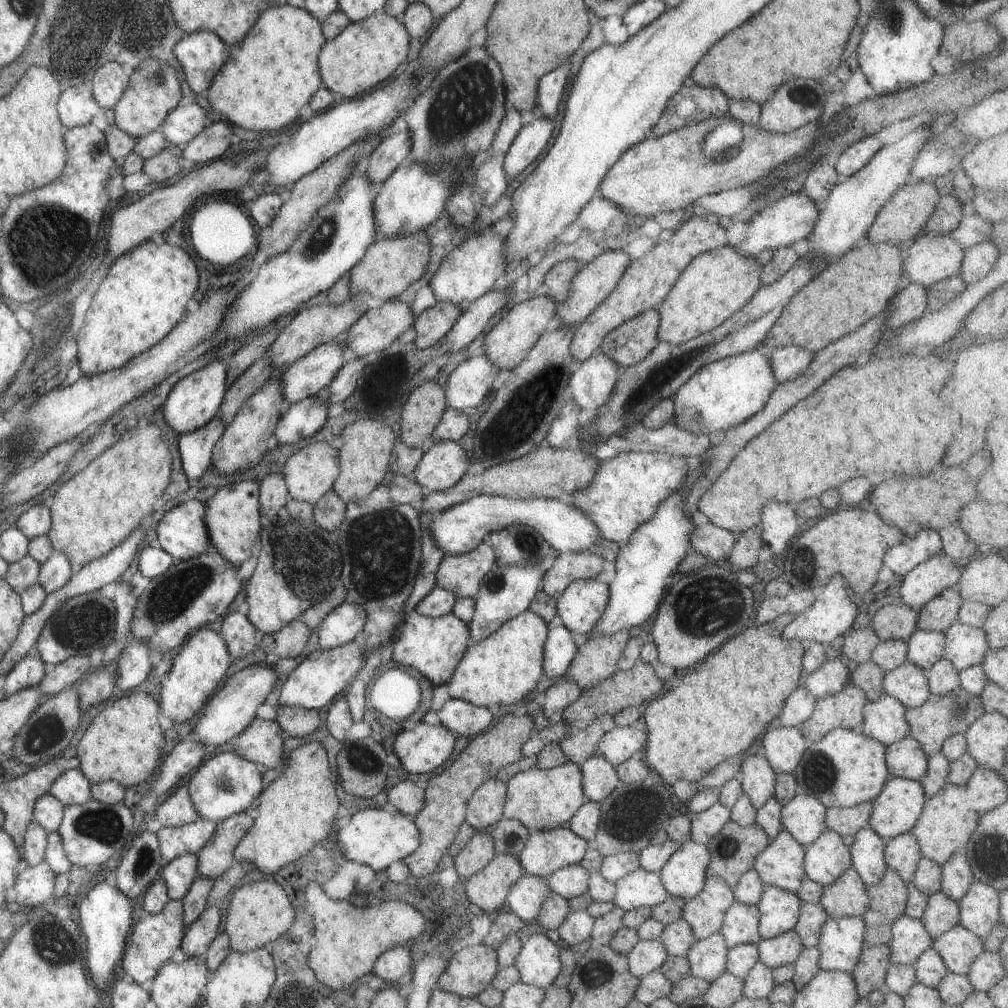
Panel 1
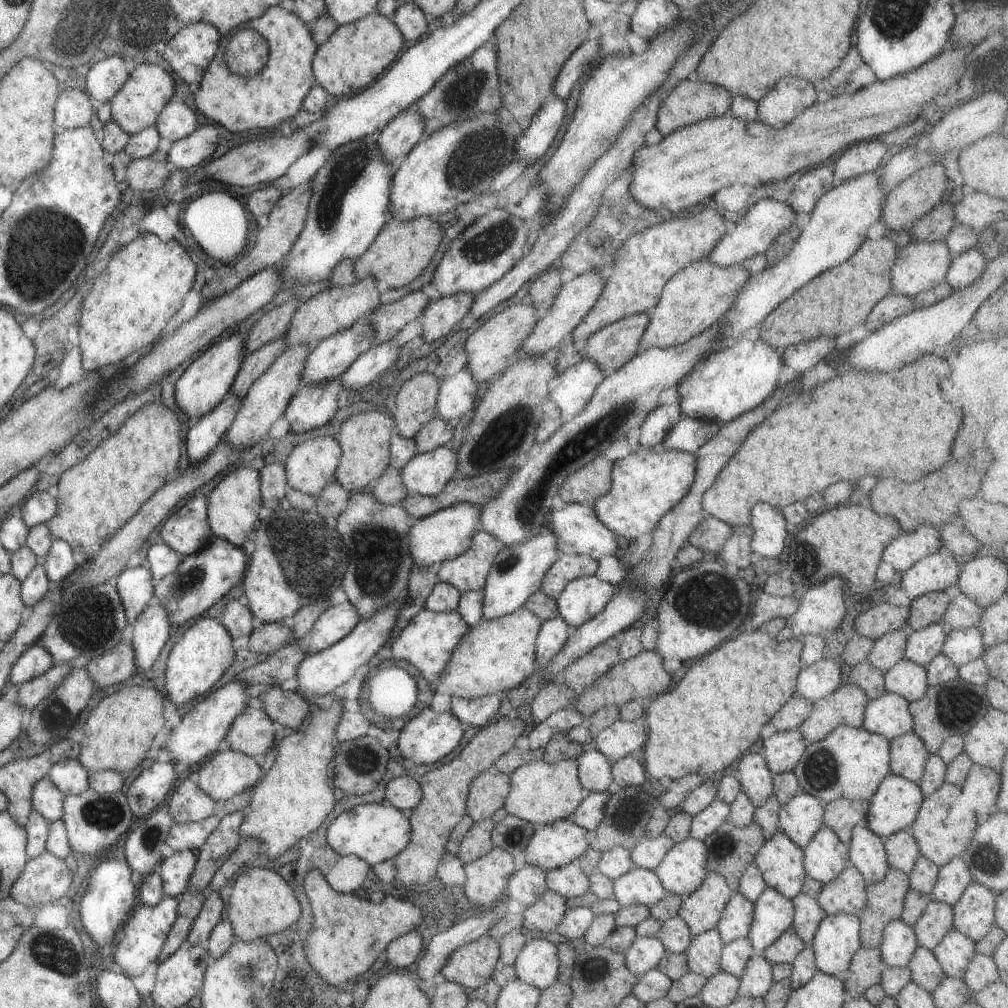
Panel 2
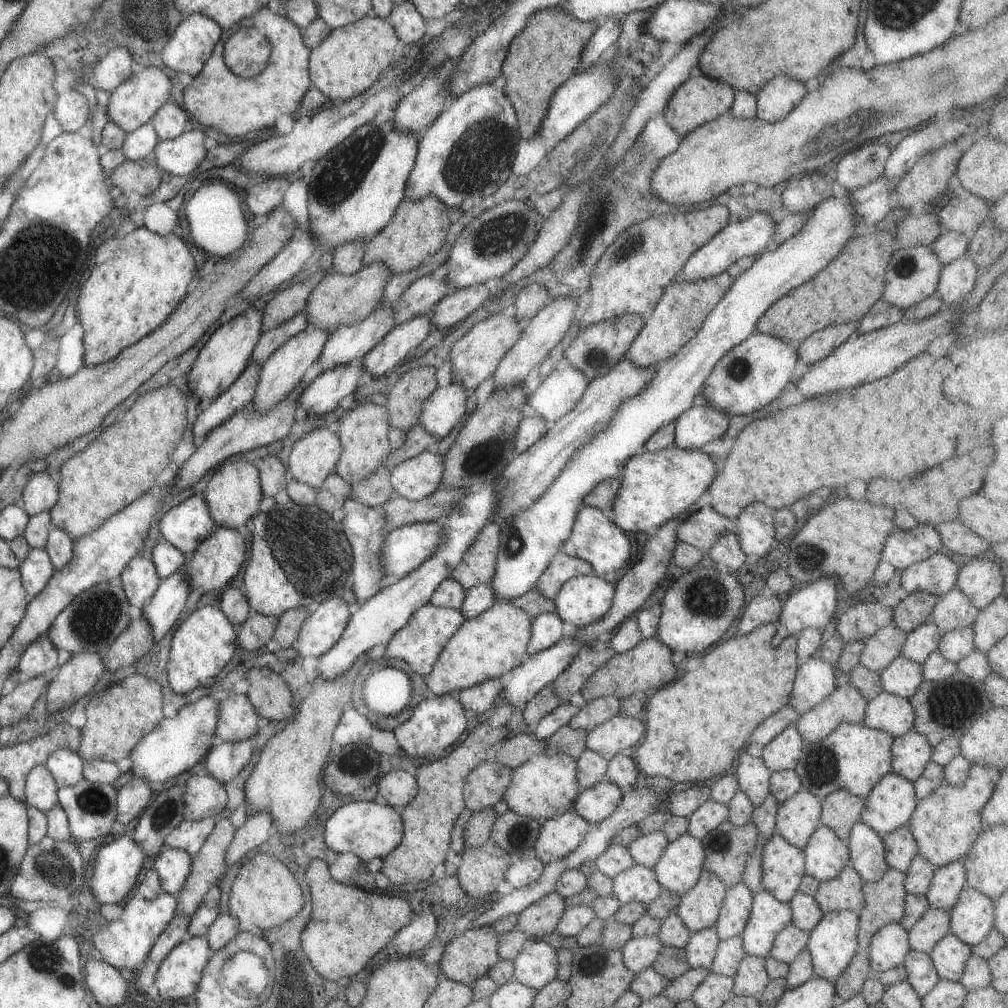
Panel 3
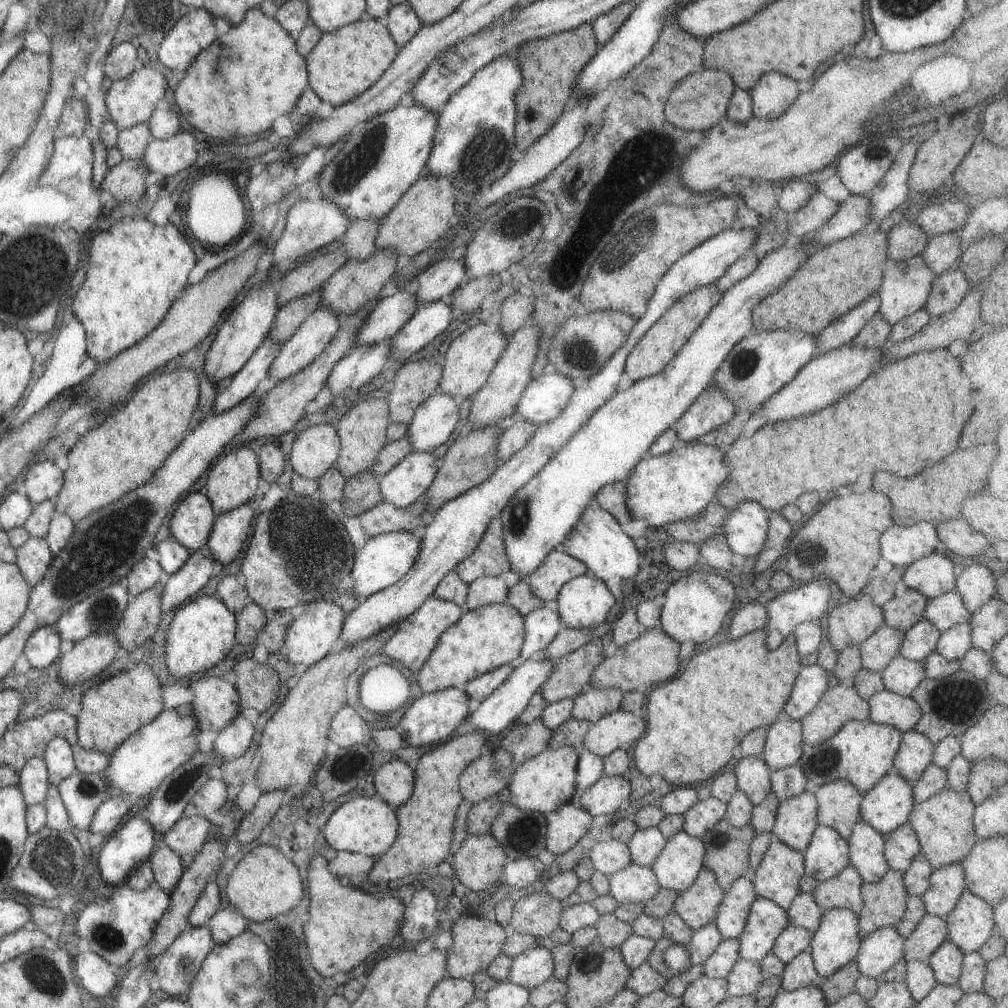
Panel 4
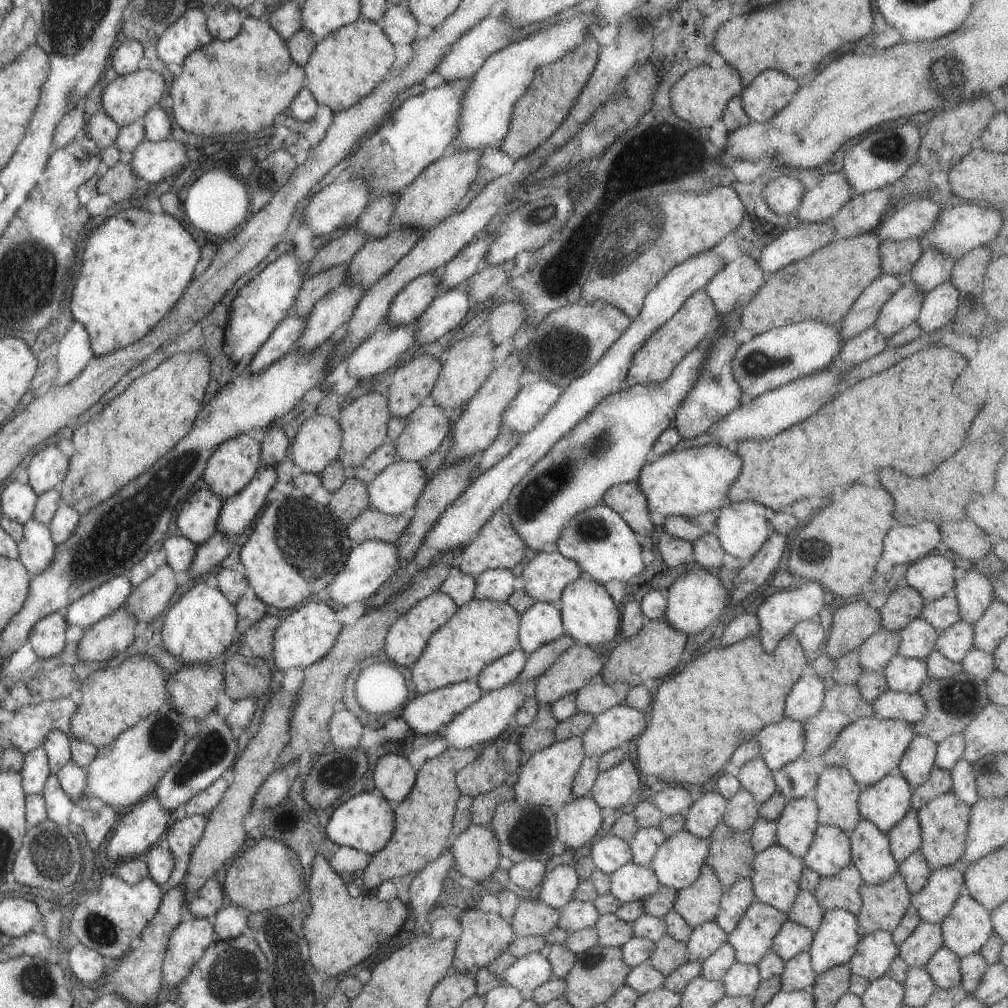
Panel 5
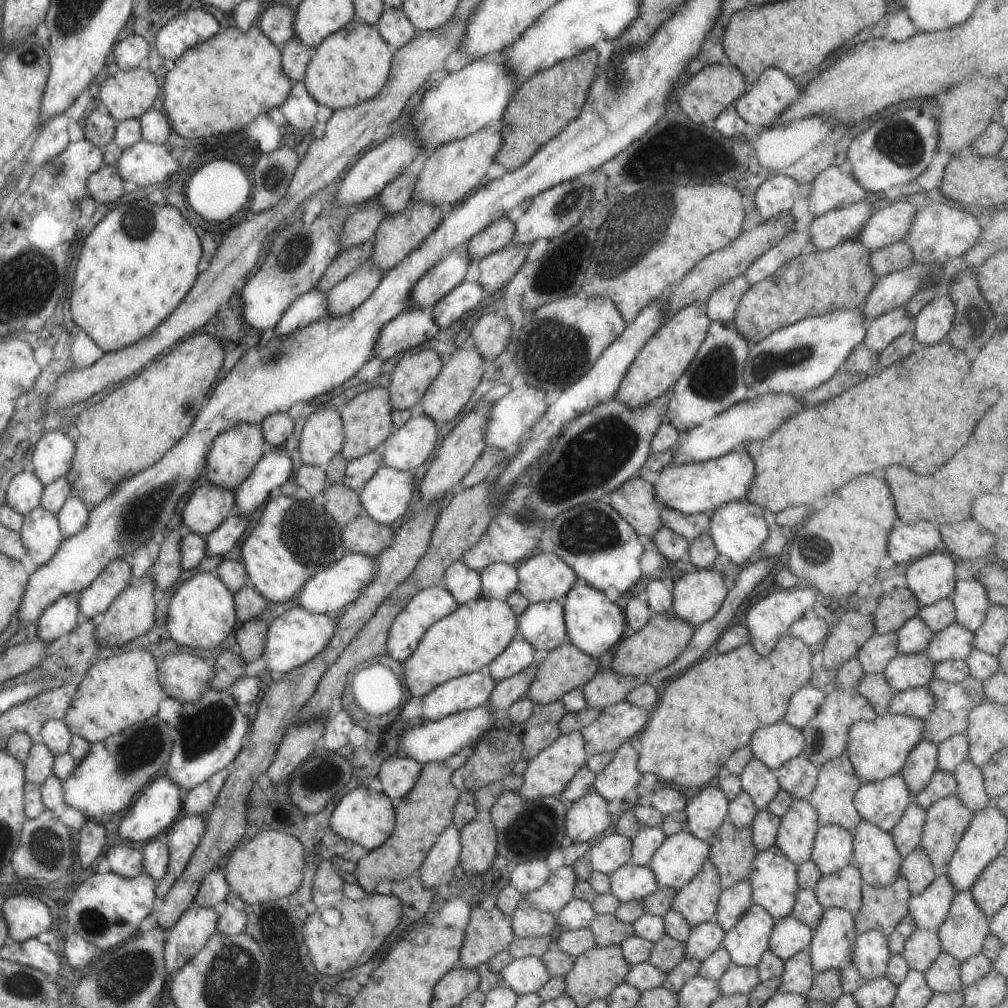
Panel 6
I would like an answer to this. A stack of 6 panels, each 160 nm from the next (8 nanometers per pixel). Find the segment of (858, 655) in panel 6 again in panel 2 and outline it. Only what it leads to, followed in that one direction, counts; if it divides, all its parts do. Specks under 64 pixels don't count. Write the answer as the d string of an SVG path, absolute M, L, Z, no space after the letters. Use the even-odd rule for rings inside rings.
M894 630L873 641L866 661L884 673L904 658L907 630Z

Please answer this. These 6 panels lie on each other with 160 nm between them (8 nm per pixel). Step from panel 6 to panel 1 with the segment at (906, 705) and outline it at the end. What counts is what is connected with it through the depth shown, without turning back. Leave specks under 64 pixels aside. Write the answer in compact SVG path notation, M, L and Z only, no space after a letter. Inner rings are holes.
M883 694L877 700L865 703L858 731L884 747L889 746L909 735L905 711L906 708L899 701Z

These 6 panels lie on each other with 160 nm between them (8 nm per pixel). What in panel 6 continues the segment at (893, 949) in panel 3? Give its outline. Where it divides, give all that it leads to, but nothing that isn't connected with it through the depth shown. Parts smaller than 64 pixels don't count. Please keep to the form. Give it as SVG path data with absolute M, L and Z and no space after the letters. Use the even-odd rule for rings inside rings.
M870 930L854 938L851 963L866 982L884 976L891 955L886 936L878 930Z

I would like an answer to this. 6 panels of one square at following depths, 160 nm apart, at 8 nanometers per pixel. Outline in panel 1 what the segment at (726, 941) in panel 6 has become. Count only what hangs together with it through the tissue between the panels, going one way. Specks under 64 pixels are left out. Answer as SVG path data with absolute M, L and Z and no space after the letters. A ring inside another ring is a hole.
M766 886L755 905L759 911L759 936L761 939L770 939L792 928L801 902L796 893Z

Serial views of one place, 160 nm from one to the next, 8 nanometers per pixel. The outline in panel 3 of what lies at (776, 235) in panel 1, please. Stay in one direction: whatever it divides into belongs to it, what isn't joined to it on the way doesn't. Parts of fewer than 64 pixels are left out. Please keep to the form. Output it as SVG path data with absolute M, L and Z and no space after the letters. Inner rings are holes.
M751 212L745 220L741 221L732 218L713 238L691 254L681 266L681 270L674 276L673 281L691 282L706 279L726 271L733 262L741 257L761 254L773 236L775 225L774 220L765 213Z

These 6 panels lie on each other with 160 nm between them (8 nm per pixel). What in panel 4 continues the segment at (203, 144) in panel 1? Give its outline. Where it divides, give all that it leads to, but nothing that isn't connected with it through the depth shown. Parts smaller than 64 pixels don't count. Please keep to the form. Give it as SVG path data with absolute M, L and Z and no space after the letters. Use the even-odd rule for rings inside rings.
M180 131L167 139L147 142L140 160L147 172L169 177L189 168L195 156L195 138Z

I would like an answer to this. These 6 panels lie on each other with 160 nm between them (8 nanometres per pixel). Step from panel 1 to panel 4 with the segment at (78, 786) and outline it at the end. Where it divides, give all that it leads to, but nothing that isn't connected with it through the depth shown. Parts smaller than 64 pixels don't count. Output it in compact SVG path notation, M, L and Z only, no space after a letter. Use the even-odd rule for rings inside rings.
M55 736L47 742L42 753L43 762L48 776L48 783L57 786L63 778L67 778L73 773L74 768L72 760L72 751L70 745L60 738Z

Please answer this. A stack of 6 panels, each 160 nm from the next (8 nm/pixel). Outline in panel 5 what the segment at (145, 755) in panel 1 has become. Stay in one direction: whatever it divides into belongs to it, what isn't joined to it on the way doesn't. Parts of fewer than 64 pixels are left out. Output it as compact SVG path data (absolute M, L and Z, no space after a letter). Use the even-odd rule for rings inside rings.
M134 654L123 659L116 667L92 672L81 683L81 703L69 723L70 761L85 768L96 750L115 740L124 730L153 714L168 701L164 672L145 655Z

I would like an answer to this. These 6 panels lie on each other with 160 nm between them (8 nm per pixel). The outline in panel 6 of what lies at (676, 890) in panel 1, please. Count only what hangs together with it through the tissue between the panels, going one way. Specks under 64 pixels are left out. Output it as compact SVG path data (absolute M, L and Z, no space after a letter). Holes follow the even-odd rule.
M681 830L665 837L645 865L654 874L659 887L671 887L677 890L689 882L708 860L709 847L708 840L695 838L691 833Z

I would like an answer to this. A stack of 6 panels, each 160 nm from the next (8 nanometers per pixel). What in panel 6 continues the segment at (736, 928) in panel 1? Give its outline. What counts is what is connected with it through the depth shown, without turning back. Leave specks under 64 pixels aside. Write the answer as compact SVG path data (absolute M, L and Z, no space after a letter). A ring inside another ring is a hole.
M747 880L737 881L729 888L722 889L717 899L713 920L724 932L735 926L742 914L752 905L751 887Z

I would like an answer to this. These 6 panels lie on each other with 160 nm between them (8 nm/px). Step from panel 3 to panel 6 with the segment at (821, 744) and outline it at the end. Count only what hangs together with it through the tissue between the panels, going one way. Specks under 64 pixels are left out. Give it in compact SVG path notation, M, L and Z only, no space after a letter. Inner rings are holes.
M876 715L870 721L854 722L847 731L844 753L848 756L855 776L861 782L878 781L897 774L907 753L922 738L923 721L907 715Z

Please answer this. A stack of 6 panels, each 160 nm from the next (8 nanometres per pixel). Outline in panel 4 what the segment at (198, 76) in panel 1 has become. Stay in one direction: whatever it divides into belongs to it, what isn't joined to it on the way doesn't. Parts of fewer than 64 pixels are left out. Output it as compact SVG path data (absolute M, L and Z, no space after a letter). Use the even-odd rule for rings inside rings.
M190 9L183 14L157 46L155 56L158 63L184 72L197 54L218 38L212 18L202 9Z

